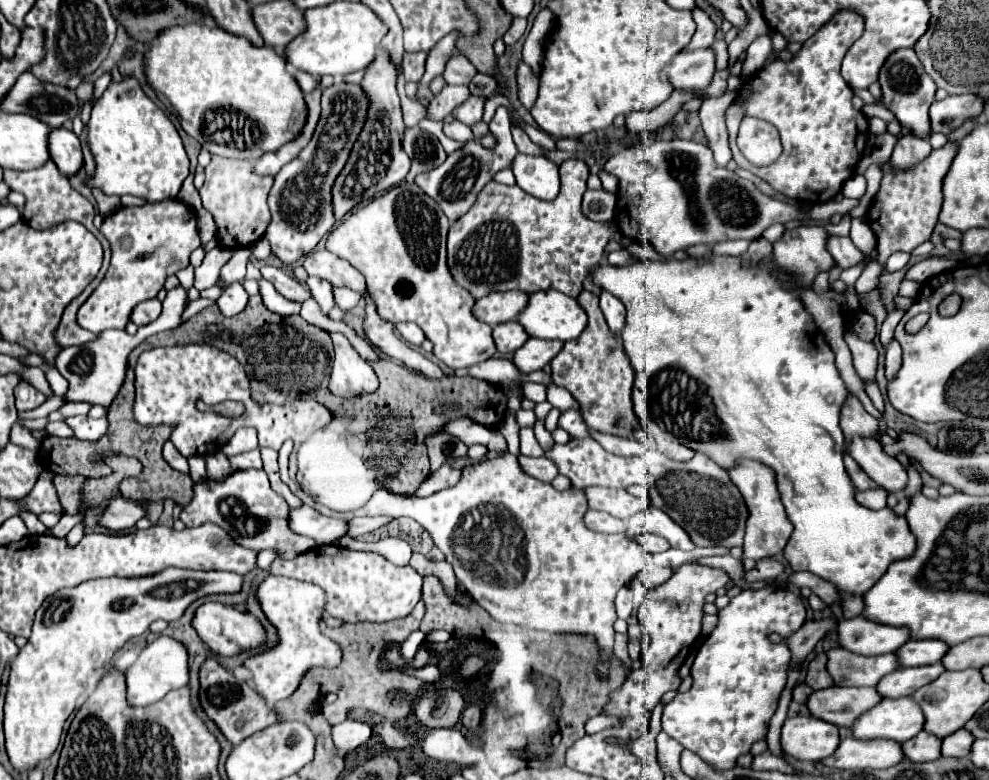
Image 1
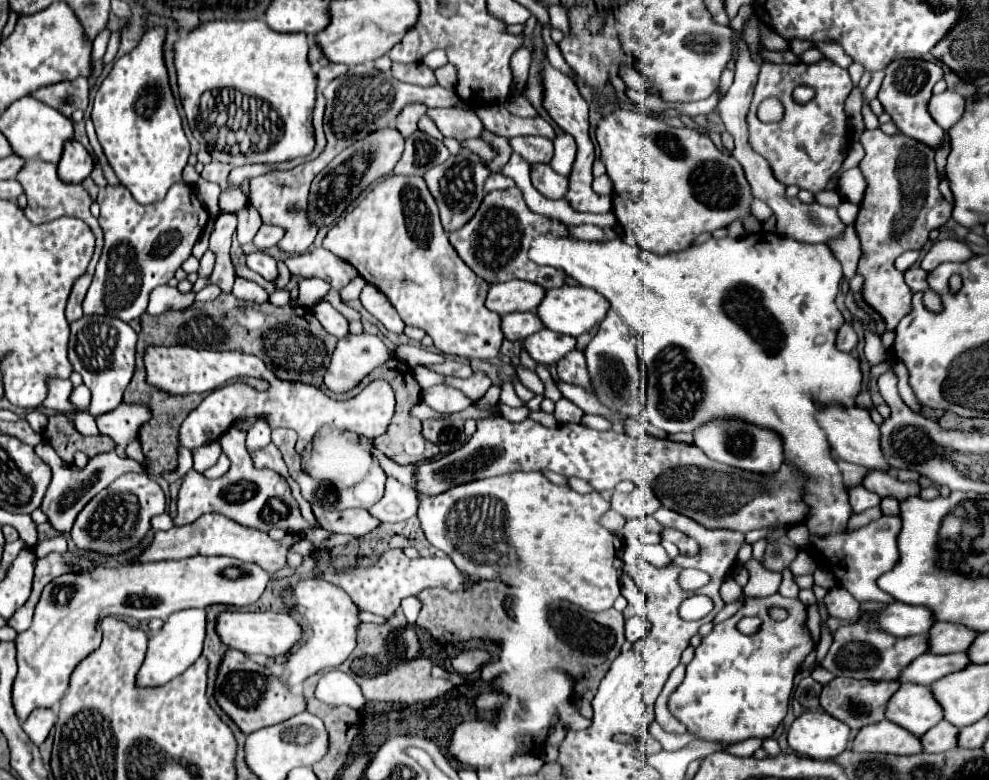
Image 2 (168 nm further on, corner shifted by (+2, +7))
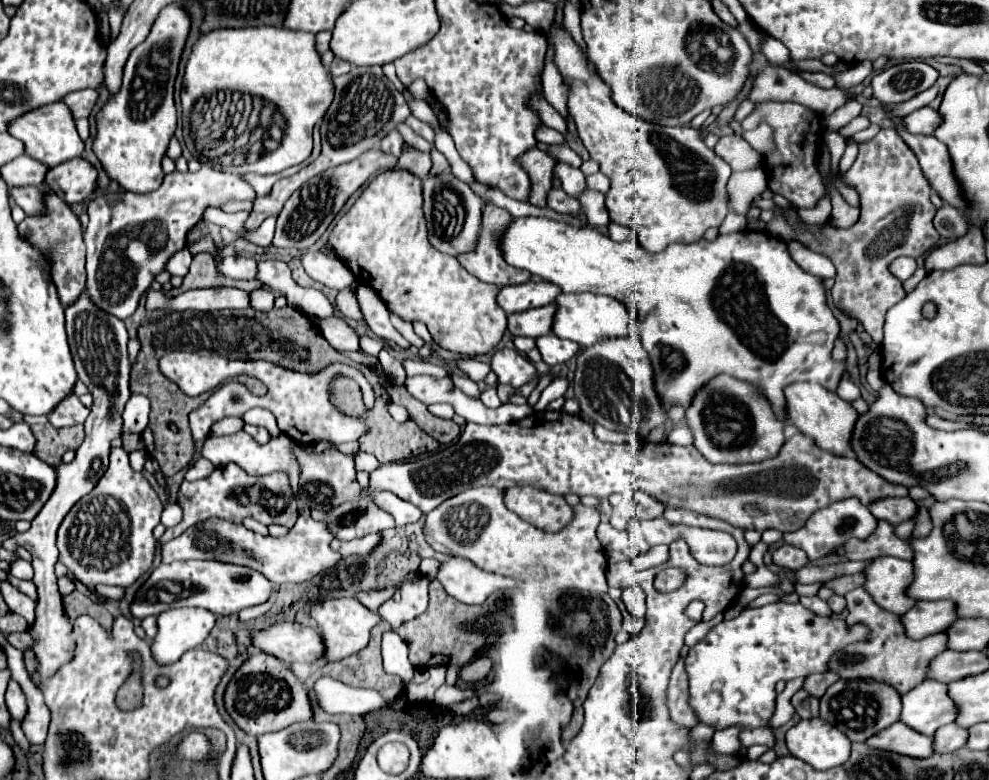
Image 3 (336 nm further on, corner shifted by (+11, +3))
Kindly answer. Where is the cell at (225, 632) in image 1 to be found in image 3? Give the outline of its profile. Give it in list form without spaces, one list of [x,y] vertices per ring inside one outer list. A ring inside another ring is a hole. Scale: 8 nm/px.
[[[277,623],[253,635],[255,647],[279,657],[281,661],[315,663],[323,657],[321,635],[299,623]]]

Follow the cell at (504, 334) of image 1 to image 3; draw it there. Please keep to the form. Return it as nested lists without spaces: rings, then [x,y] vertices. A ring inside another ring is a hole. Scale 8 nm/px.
[[[555,303],[539,309],[509,315],[509,331],[517,337],[521,333],[551,333],[551,319],[555,315]]]

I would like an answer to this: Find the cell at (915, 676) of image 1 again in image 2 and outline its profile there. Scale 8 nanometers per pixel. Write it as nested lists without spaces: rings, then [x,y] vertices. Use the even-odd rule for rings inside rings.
[[[924,653],[916,657],[904,673],[900,673],[898,683],[918,683],[918,685],[930,685],[938,681],[940,677],[960,671],[968,665],[966,653],[952,653],[952,655],[930,655]]]

